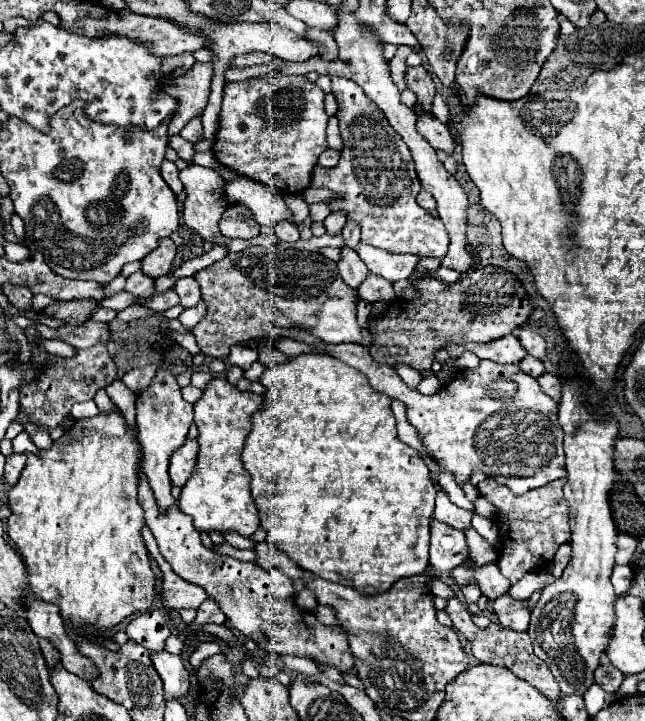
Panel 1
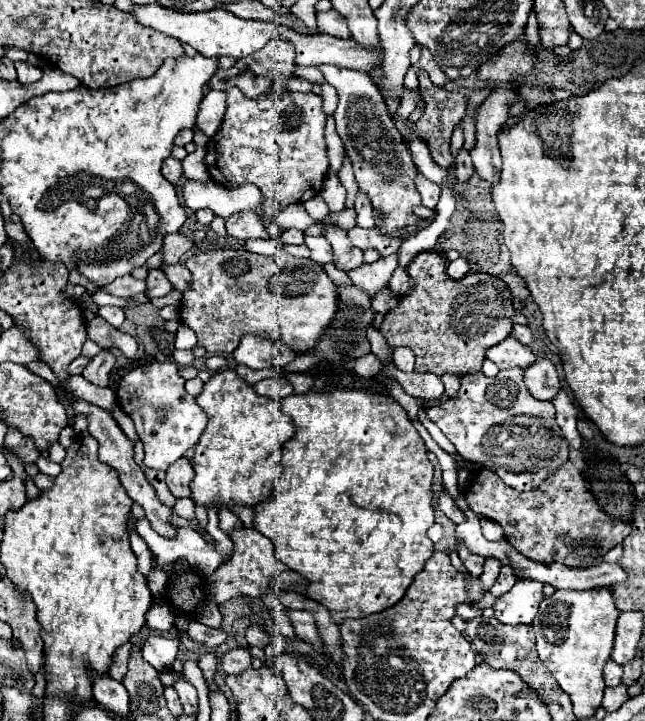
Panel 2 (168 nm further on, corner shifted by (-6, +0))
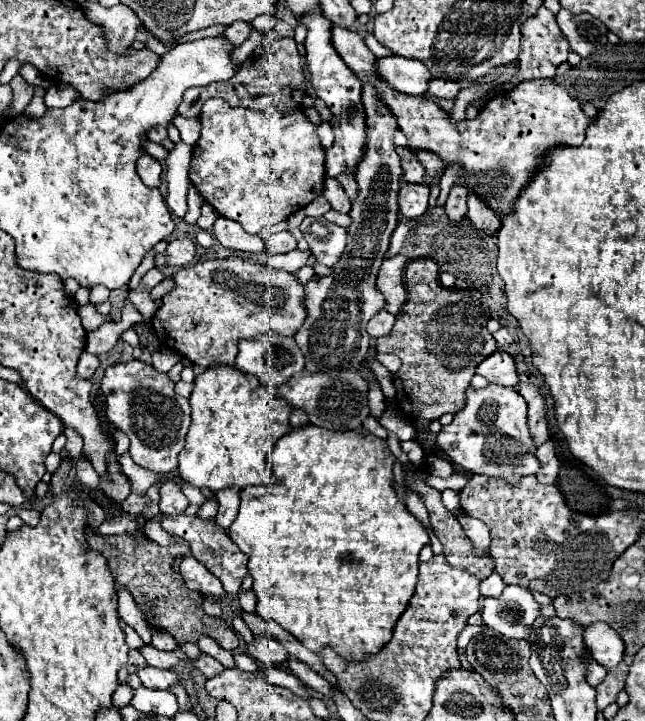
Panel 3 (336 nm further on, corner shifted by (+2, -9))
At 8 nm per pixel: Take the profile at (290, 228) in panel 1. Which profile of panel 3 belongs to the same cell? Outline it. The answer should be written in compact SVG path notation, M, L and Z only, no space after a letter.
M280 232L280 234L273 234L264 240L267 254L286 254L296 250L296 240L290 232Z

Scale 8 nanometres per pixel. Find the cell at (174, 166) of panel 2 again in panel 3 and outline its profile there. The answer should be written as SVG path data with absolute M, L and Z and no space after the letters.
M144 154L142 160L138 160L138 176L142 178L144 184L148 184L150 188L158 188L160 186L160 174L162 174L162 166L158 160L154 160L152 156Z

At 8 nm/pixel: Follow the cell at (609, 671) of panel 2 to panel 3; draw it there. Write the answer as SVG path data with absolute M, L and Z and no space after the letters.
M591 659L586 670L586 680L592 686L598 686L606 678L607 670L595 660Z

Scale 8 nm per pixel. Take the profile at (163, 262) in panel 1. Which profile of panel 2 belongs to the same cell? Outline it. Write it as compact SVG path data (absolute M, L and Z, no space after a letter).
M172 233L164 237L164 263L174 265L178 259L192 247L192 239L180 233Z

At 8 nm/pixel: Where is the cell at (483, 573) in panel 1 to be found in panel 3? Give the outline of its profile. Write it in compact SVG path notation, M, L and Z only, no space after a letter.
M492 572L492 574L490 574L486 580L482 580L482 584L480 584L482 596L490 596L490 598L500 596L504 588L506 588L506 584L504 584L502 576L498 576L496 572Z

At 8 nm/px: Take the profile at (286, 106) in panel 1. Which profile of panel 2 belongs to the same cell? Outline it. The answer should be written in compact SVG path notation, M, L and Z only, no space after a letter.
M230 87L226 93L228 99L226 99L226 113L222 127L206 145L206 157L204 157L212 181L228 189L234 189L244 183L256 185L264 195L262 217L266 221L274 219L274 215L278 215L282 207L288 207L292 203L304 203L316 197L322 191L322 183L328 173L328 157L324 141L326 115L322 111L322 97L314 93L286 93L280 99L274 99L272 95L246 99L238 87Z

